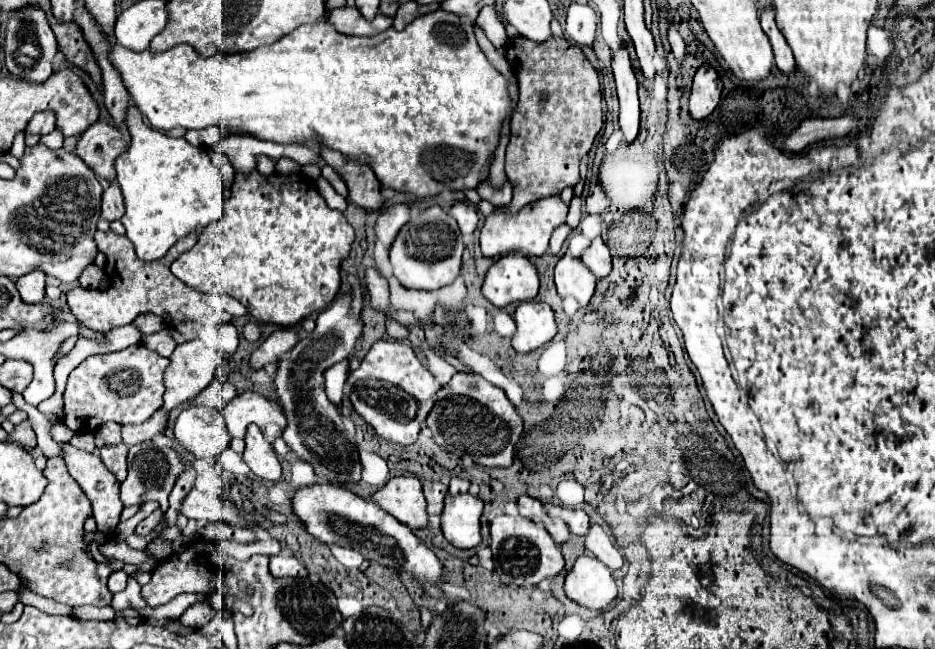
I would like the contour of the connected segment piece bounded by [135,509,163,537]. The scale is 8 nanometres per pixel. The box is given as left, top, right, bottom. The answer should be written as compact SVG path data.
M157 509L157 511L153 511L147 519L143 519L139 525L137 525L137 529L135 529L135 535L141 535L141 537L145 537L145 535L149 535L157 525L159 525L159 521L161 521L161 517L163 517L163 511L161 509Z

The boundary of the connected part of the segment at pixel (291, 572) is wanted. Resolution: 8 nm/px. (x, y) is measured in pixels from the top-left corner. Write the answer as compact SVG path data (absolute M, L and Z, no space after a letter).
M287 553L273 555L271 563L269 563L269 571L275 577L307 577L305 565L297 557L287 555Z

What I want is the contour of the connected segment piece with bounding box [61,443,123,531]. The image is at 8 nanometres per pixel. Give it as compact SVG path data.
M61 443L61 457L63 457L71 477L79 483L79 487L89 491L87 497L89 497L89 501L93 505L93 515L95 515L95 521L97 521L97 529L101 529L101 531L115 531L115 527L119 523L119 517L121 517L121 511L123 511L123 503L119 499L119 483L109 473L109 469L103 465L101 457L97 453L79 451L79 449L75 449L69 443Z

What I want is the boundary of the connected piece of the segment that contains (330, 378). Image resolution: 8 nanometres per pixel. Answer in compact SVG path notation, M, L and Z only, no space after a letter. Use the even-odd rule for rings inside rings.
M341 361L341 363L337 363L325 371L325 391L327 391L327 397L335 405L341 403L345 379L347 379L347 361Z

